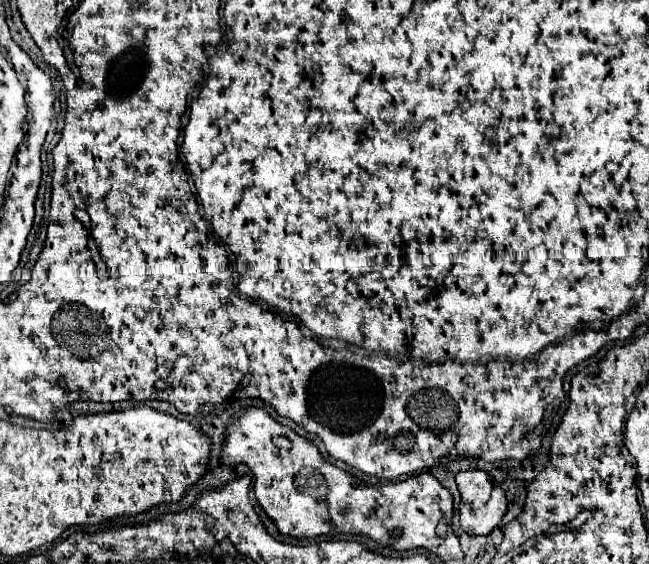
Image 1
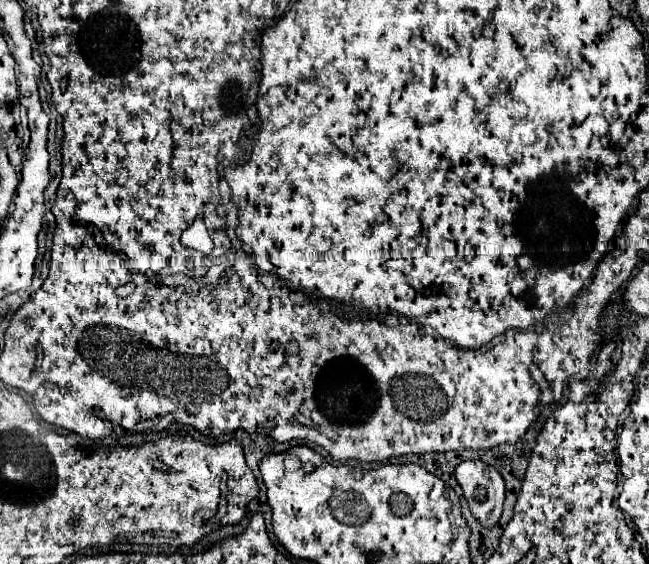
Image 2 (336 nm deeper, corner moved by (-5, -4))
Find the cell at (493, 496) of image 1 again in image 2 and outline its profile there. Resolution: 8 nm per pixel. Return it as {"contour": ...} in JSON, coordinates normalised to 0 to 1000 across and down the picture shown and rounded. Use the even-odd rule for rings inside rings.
{"contour":[[[716,816],[704,826],[701,848],[713,865],[729,915],[747,936],[760,936],[769,926],[778,887],[775,844],[741,816]]]}

